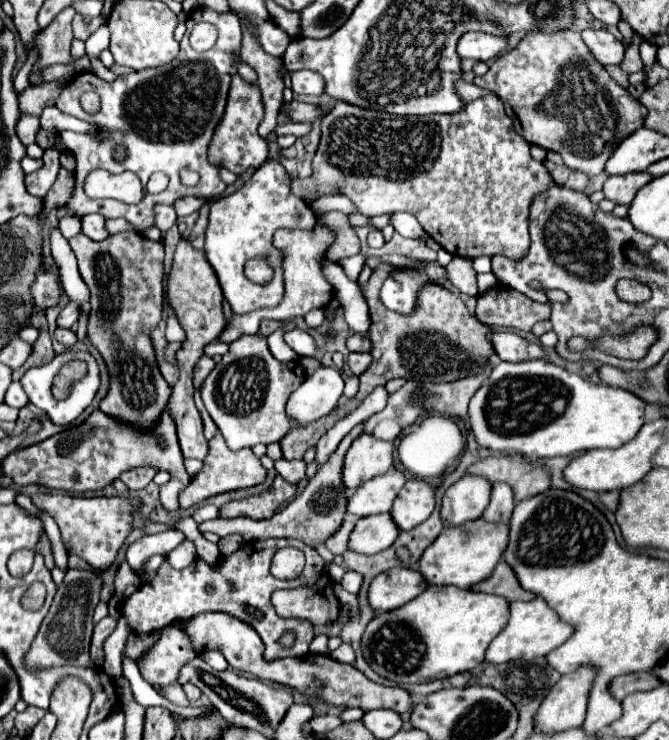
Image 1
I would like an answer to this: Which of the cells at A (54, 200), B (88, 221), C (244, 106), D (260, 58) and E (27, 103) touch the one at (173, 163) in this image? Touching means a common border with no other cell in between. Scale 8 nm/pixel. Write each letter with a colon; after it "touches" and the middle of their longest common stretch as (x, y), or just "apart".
A: touches (72, 188)
B: touches (96, 212)
C: touches (219, 123)
D: touches (241, 38)
E: touches (61, 92)

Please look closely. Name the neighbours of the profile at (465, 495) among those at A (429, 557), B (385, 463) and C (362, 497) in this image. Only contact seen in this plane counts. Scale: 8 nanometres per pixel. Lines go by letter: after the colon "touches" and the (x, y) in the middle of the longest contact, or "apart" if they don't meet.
A: touches (463, 523)
B: apart
C: apart

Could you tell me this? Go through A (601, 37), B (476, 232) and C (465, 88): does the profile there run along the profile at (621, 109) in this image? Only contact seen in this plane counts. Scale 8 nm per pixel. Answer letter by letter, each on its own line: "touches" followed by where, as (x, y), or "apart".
A: touches (590, 50)
B: touches (503, 104)
C: touches (484, 87)

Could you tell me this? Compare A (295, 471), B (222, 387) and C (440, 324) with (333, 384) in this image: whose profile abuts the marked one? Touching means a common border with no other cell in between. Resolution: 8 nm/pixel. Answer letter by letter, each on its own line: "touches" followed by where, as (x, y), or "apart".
A: apart
B: touches (289, 397)
C: touches (322, 416)

